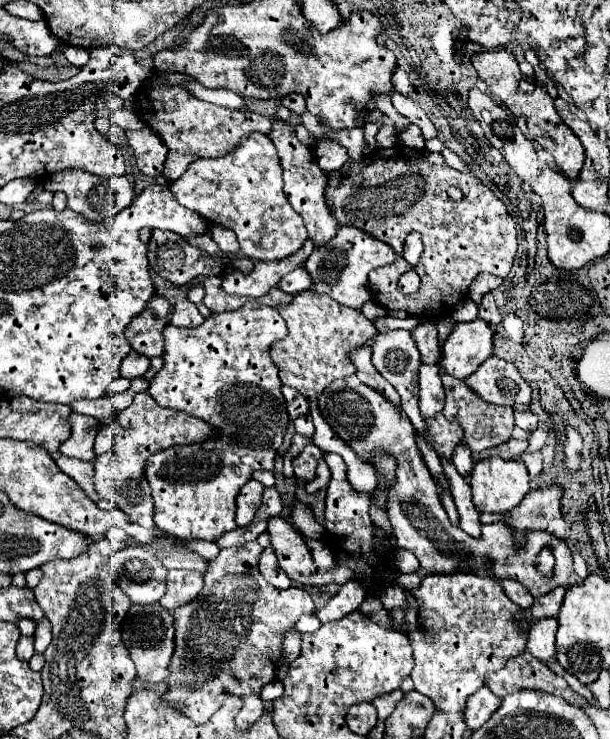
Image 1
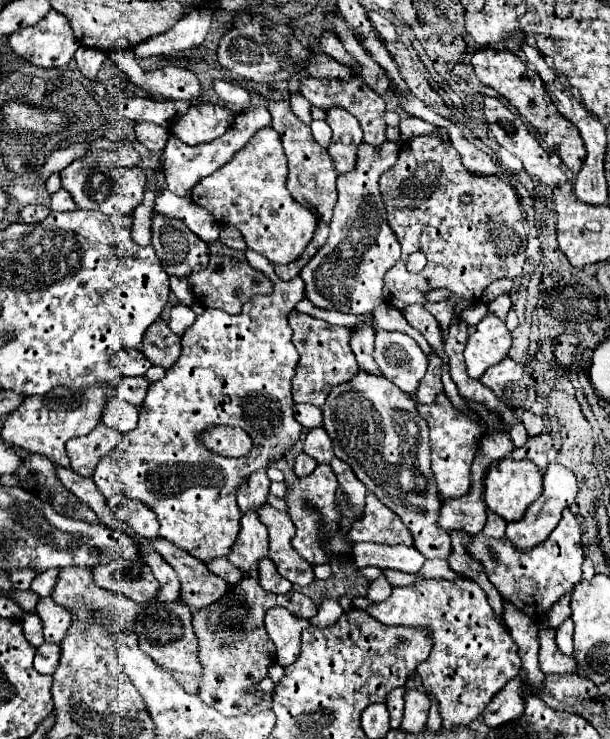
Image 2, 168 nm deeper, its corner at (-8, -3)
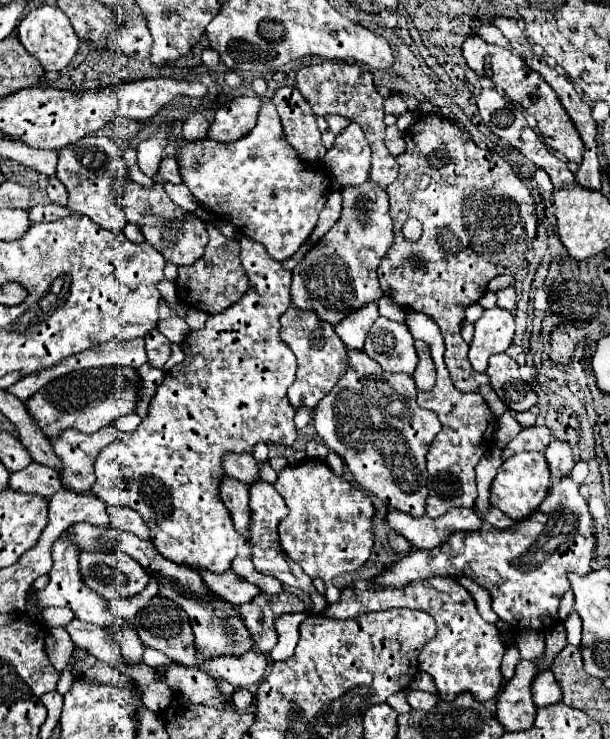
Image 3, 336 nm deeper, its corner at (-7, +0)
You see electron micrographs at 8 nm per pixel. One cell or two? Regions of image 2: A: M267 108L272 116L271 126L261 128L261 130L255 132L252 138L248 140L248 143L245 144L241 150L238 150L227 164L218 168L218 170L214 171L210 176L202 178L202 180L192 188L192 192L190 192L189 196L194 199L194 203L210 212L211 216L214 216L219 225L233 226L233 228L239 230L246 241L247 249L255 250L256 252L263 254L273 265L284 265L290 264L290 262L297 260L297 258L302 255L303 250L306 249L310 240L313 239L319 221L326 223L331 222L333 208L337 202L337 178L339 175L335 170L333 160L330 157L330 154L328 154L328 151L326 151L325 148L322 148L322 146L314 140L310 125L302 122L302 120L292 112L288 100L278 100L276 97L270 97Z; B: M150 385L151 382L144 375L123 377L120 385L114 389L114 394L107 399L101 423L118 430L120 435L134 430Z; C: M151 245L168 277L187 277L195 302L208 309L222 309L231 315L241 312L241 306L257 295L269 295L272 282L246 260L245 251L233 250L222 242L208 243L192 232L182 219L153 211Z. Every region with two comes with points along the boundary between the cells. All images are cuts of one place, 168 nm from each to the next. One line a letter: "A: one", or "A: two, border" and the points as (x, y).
A: two, border (271, 125), (279, 136), (286, 157), (287, 190), (319, 220)
B: two, border (114, 394), (127, 402), (139, 408)
C: two, border (209, 245), (208, 260), (205, 266), (187, 277)

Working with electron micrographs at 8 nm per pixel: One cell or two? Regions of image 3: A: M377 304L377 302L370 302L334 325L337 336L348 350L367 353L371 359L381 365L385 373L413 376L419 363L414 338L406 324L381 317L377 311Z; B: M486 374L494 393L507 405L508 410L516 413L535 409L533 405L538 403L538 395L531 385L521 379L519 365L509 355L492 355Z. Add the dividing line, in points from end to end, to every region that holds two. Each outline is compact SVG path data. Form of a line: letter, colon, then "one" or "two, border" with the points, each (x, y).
A: two, border (380, 316), (372, 323), (368, 330), (363, 344), (364, 351)
B: one

